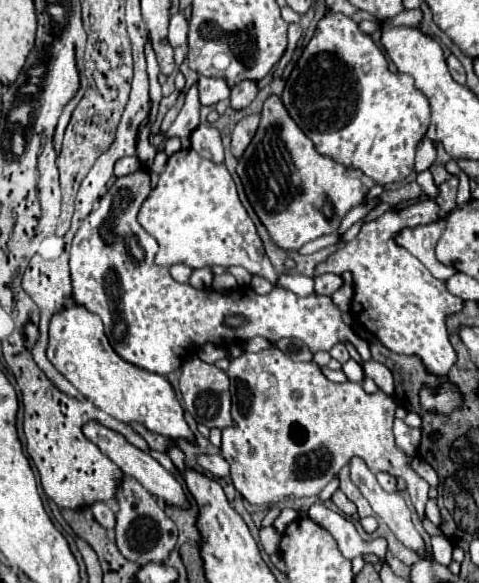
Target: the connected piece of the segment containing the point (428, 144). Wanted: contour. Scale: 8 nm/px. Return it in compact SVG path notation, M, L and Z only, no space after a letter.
M423 139L417 147L417 157L415 157L415 171L421 173L425 169L429 169L435 161L435 145L431 139Z

